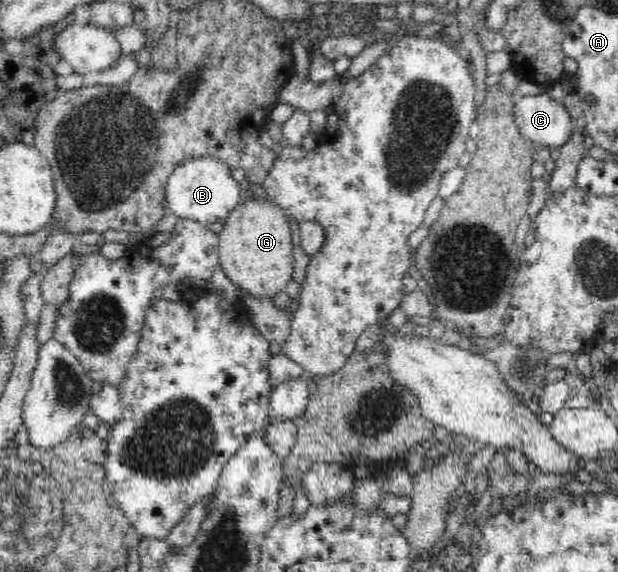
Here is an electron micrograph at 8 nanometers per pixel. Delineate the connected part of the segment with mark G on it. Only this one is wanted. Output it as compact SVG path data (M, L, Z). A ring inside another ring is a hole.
M254 199L246 200L230 212L226 224L219 234L219 266L225 272L231 282L237 288L243 288L249 295L256 298L270 298L278 292L282 292L288 282L292 280L294 268L293 233L289 225L289 216L285 210L270 203L270 200L258 201Z

